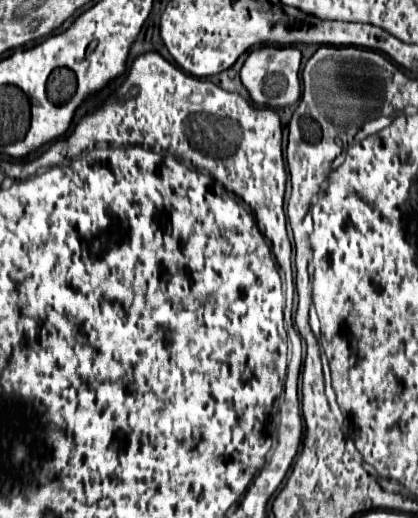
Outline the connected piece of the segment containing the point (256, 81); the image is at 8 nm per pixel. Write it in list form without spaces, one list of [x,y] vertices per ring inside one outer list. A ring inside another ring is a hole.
[[[258,46],[252,50],[252,54],[248,54],[242,70],[240,70],[240,78],[244,88],[250,94],[250,100],[256,106],[264,106],[264,108],[286,108],[292,106],[300,100],[300,60],[302,54],[298,48],[276,48],[276,46]]]

